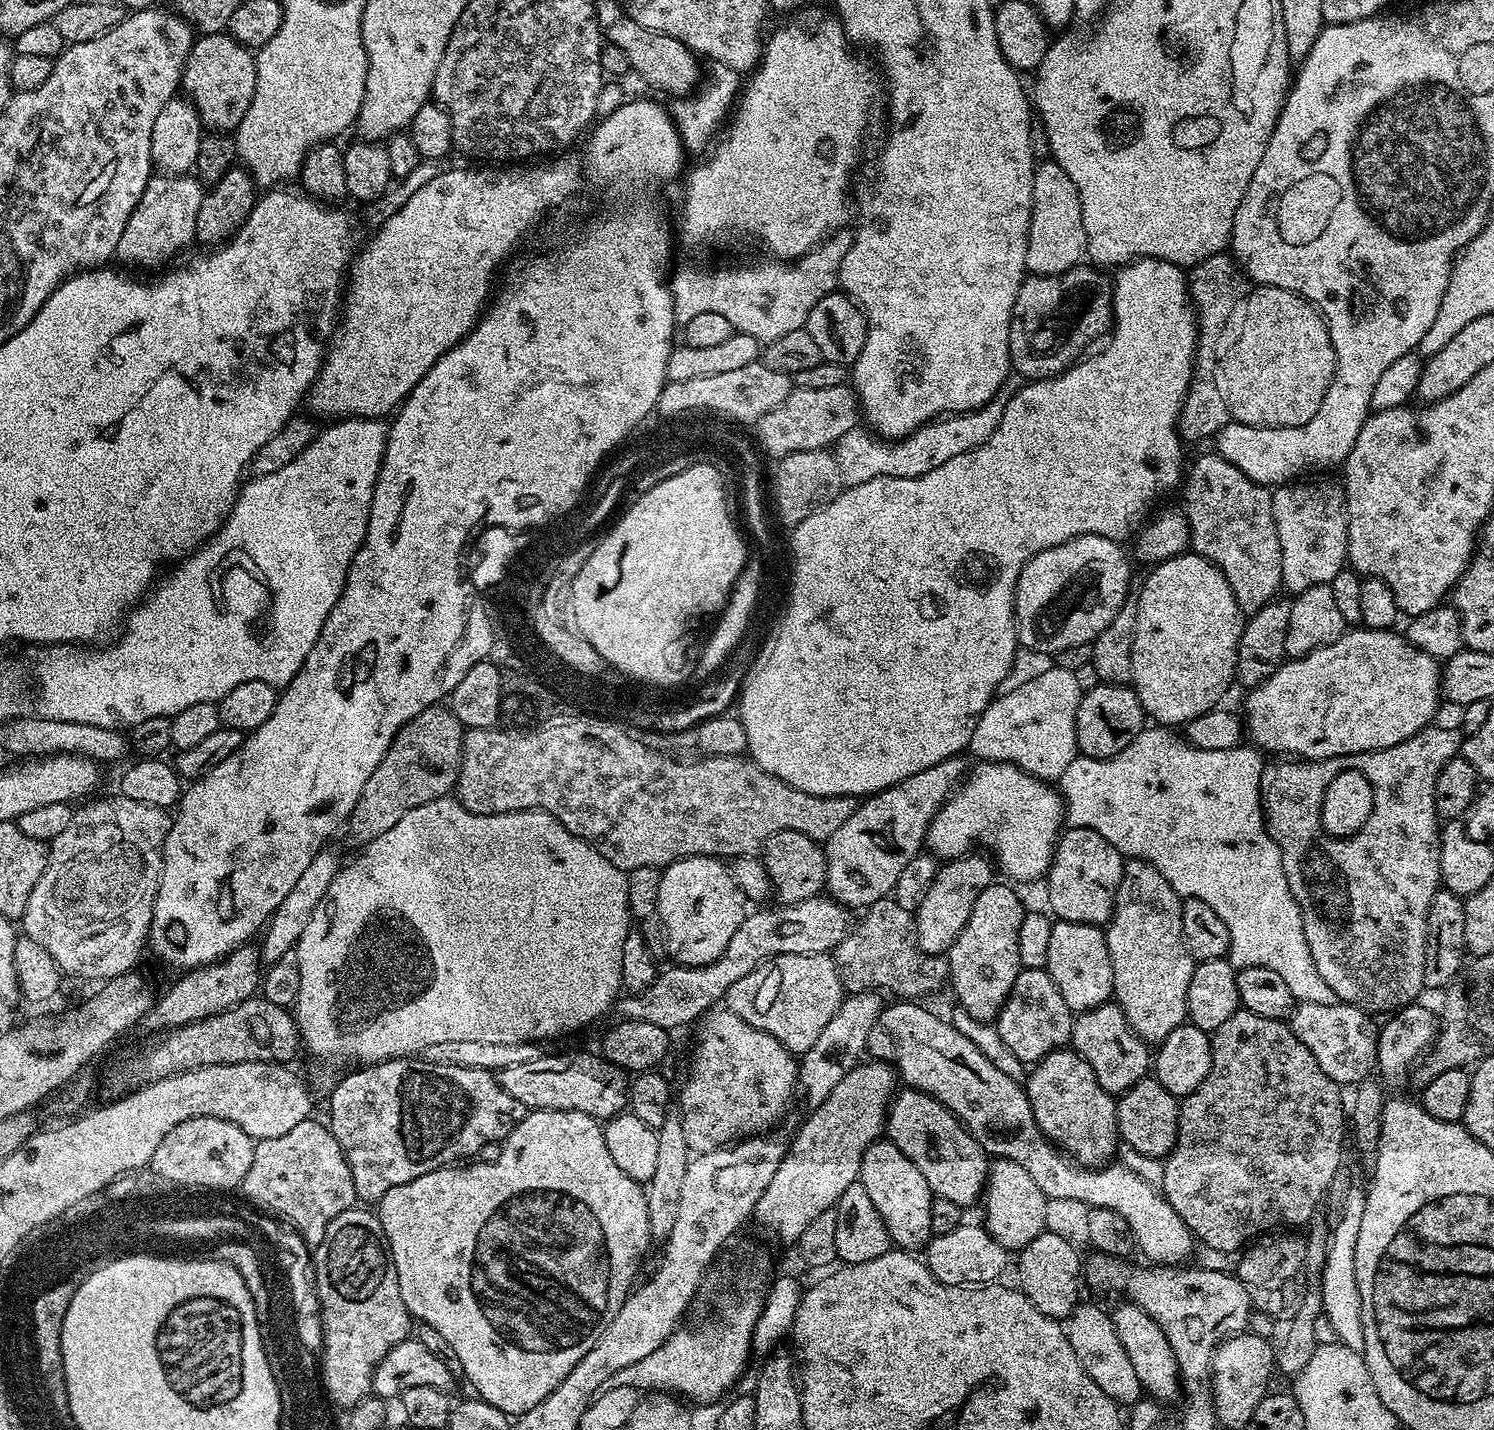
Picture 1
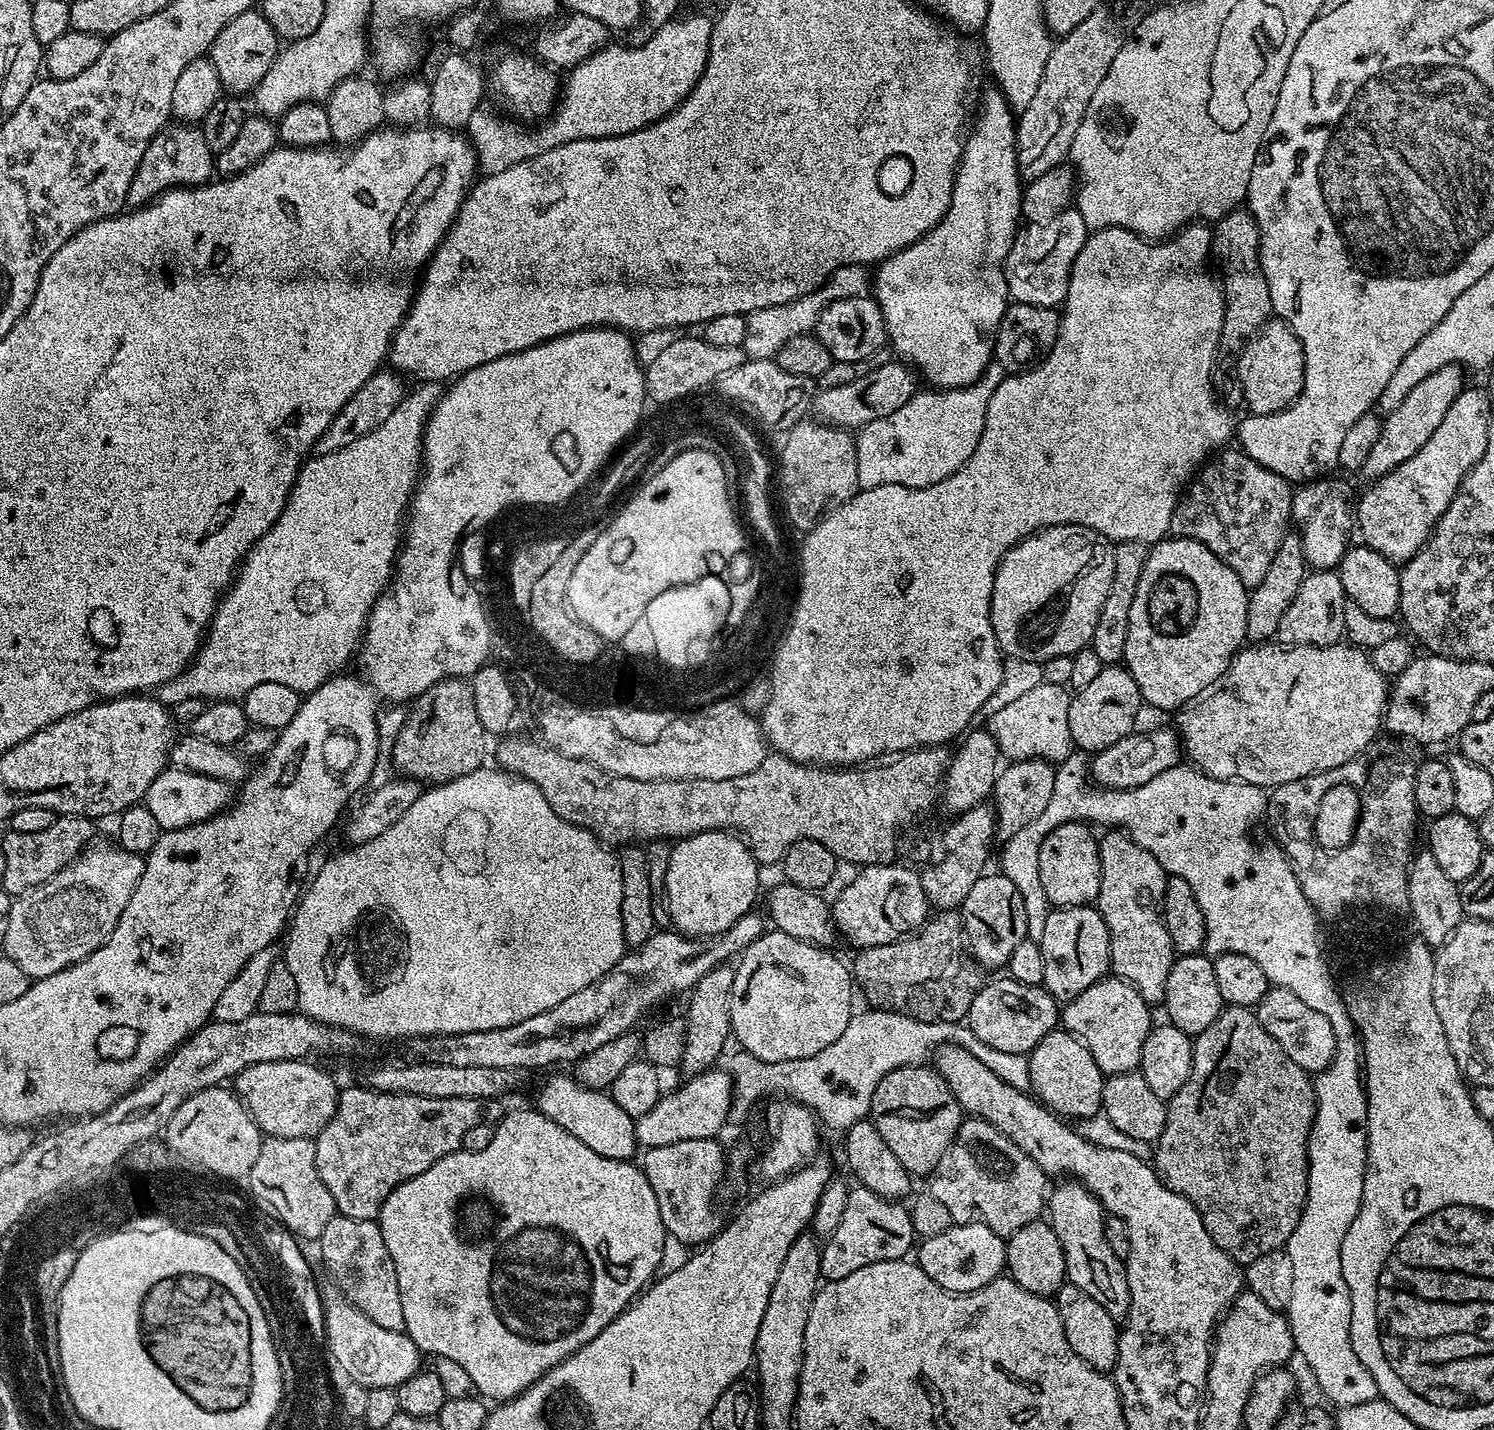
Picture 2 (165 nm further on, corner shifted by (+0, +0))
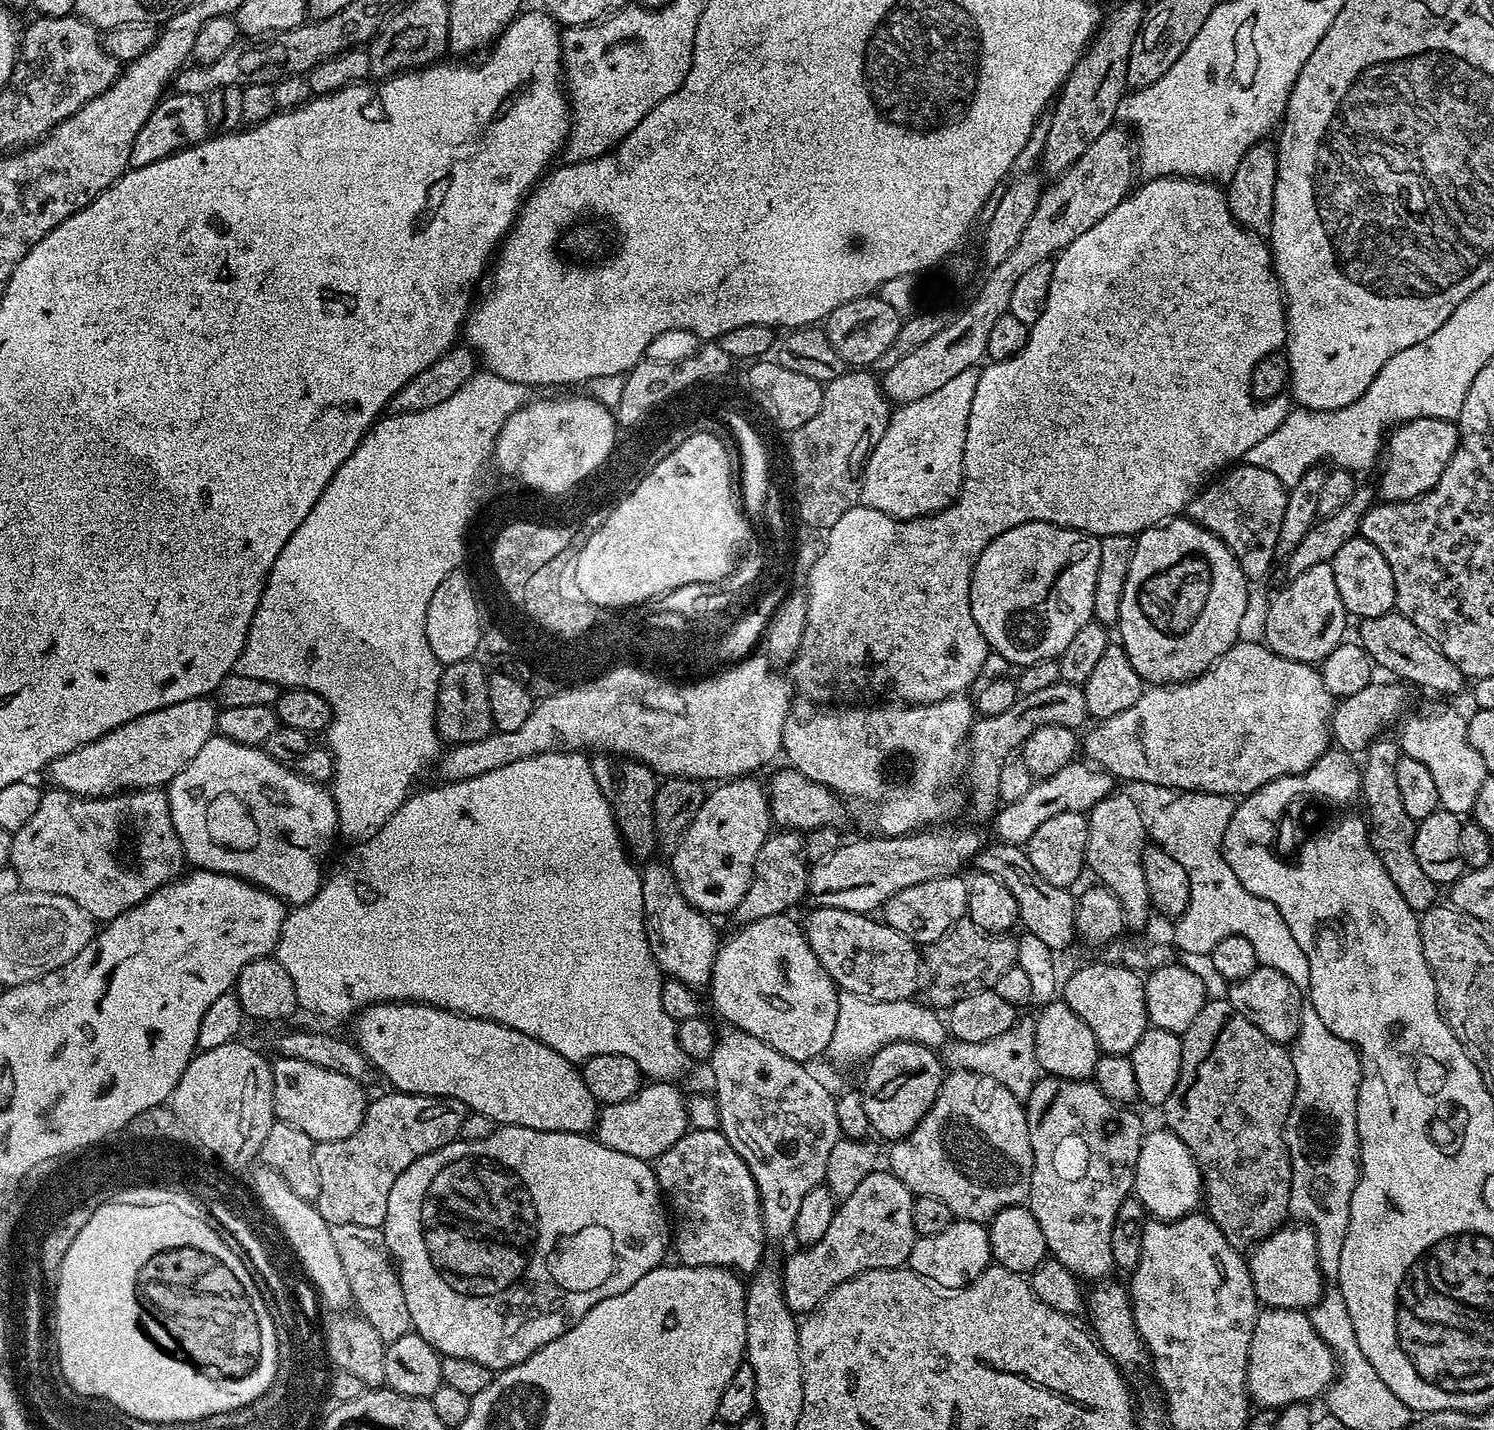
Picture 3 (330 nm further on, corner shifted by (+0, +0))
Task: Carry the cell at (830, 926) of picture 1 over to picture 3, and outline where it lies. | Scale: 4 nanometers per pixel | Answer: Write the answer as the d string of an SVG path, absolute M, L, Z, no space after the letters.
M960 874L939 876L930 878L930 882L918 882L918 886L906 886L906 890L898 890L898 894L891 896L882 906L883 923L906 934L906 938L918 946L932 944L968 915L968 880L962 877Z

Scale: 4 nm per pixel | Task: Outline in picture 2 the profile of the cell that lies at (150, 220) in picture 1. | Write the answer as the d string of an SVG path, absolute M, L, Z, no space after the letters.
M169 122L146 146L138 170L134 170L134 182L130 182L128 204L143 206L151 204L161 192L171 188L195 188L198 184L209 183L214 176L214 154L206 146L204 136L195 124Z

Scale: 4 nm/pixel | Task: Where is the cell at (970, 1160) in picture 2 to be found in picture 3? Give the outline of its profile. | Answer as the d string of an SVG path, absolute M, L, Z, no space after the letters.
M957 1070L949 1071L944 1077L942 1086L938 1090L930 1110L922 1118L922 1122L918 1122L918 1126L914 1126L912 1133L904 1137L903 1140L895 1141L891 1148L892 1153L888 1156L887 1164L890 1171L916 1196L939 1198L946 1206L950 1206L953 1217L957 1220L969 1220L970 1222L987 1225L988 1221L994 1218L994 1214L998 1214L1015 1204L1023 1205L1030 1194L1030 1178L1034 1166L1034 1154L1030 1146L1030 1130L1028 1129L1028 1114L1025 1105L1006 1086L1002 1086L1001 1082L996 1082L994 1078L987 1077L986 1074Z

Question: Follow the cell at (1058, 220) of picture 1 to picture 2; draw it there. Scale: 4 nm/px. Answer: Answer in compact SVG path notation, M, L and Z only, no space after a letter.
M1075 206L1064 208L1044 224L1037 224L1027 230L1028 240L1017 238L1004 260L1008 295L1018 304L1056 308L1063 305L1068 293L1072 263L1088 240L1090 230L1086 222L1082 222L1082 214Z

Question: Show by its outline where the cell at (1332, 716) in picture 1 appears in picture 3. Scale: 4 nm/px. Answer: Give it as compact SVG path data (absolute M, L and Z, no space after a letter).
M1247 638L1241 639L1232 645L1226 654L1216 659L1211 668L1197 676L1195 680L1186 680L1183 684L1161 684L1159 686L1145 687L1140 693L1138 702L1130 706L1130 710L1122 710L1122 714L1114 714L1106 720L1099 721L1095 726L1087 729L1088 737L1083 737L1082 752L1093 765L1103 768L1109 772L1117 781L1137 780L1140 784L1153 784L1156 788L1176 788L1181 793L1185 792L1213 792L1219 796L1231 796L1243 798L1250 795L1254 790L1266 786L1266 782L1274 782L1274 778L1283 776L1299 776L1308 768L1314 766L1324 752L1330 748L1330 725L1332 723L1332 712L1334 709L1334 698L1324 688L1324 683L1319 671L1311 664L1303 664L1290 658L1282 658L1268 649L1263 642L1255 644Z

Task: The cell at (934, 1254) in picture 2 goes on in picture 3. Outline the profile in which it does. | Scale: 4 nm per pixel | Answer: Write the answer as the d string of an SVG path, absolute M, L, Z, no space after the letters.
M953 1219L942 1234L917 1236L908 1255L907 1267L940 1288L964 1288L993 1263L987 1227L978 1222Z

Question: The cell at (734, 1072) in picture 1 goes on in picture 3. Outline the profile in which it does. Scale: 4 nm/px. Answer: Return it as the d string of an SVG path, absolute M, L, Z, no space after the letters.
M648 1082L636 1095L626 1098L626 1102L603 1105L596 1117L595 1139L610 1146L610 1150L630 1154L639 1160L655 1161L690 1128L686 1096L676 1087L672 1082Z

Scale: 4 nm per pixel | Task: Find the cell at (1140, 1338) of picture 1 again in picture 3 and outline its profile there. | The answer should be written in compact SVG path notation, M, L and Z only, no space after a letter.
M1041 1075L1026 1099L1026 1111L1034 1154L1026 1206L1034 1218L1038 1218L1038 1226L1042 1226L1051 1259L1062 1262L1062 1266L1066 1266L1066 1270L1073 1272L1077 1278L1091 1282L1107 1281L1111 1277L1108 1275L1116 1268L1114 1254L1110 1254L1110 1230L1114 1230L1118 1206L1133 1195L1135 1166L1146 1127L1139 1114L1132 1112L1136 1110L1106 1098L1106 1094L1102 1094L1091 1079L1067 1080Z

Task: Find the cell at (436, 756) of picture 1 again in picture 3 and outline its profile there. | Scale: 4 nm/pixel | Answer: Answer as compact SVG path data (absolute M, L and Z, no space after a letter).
M479 659L463 660L447 665L440 673L440 689L436 699L436 727L441 741L449 745L478 742L494 731L490 714L489 673Z

